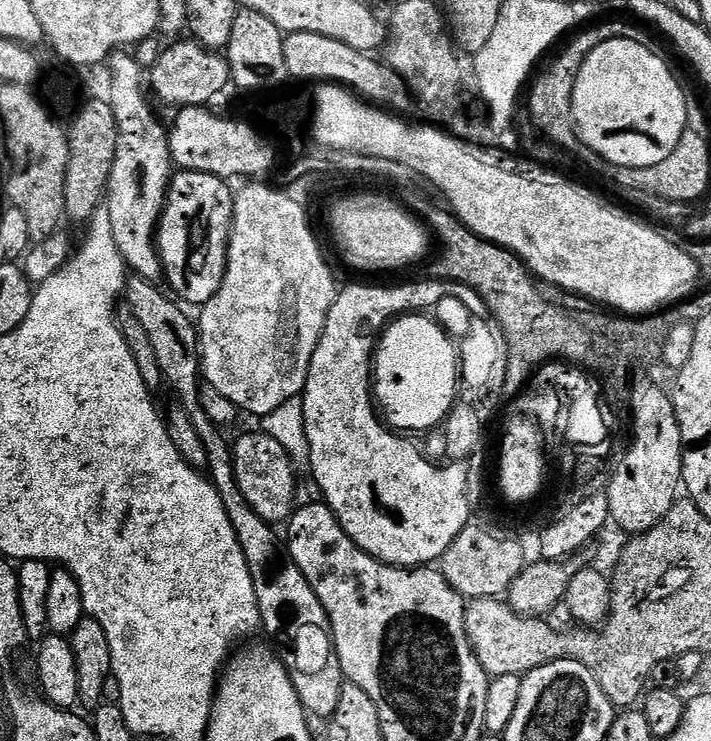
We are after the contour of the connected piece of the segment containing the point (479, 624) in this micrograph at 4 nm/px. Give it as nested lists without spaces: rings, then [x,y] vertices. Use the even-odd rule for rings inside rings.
[[[477,596],[469,599],[464,606],[462,627],[472,643],[478,662],[489,677],[502,674],[520,676],[533,672],[538,666],[552,664],[555,660],[587,661],[588,652],[596,654],[602,650],[601,641],[591,627],[576,626],[573,632],[558,632],[545,619],[522,616],[512,605],[500,598]]]

